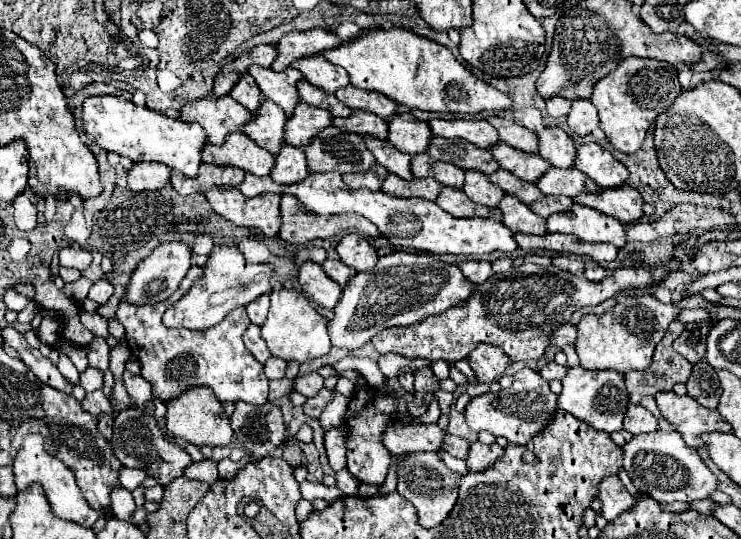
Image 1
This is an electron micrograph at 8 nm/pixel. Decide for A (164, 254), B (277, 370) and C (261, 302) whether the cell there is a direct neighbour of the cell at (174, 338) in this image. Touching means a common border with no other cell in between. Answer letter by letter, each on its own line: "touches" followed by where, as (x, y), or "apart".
A: touches (162, 300)
B: touches (264, 372)
C: touches (247, 314)

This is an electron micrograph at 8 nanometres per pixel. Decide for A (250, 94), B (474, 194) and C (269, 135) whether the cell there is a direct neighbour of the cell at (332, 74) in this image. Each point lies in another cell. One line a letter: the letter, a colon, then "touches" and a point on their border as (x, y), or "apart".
A: apart
B: apart
C: apart

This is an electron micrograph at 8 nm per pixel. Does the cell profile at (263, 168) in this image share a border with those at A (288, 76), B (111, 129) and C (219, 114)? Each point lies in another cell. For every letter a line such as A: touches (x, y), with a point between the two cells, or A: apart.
A: apart
B: touches (201, 151)
C: touches (224, 138)

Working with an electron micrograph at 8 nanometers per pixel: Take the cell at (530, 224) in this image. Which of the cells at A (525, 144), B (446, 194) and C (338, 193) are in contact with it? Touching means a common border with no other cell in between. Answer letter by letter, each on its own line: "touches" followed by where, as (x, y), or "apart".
A: apart
B: touches (500, 211)
C: touches (506, 226)

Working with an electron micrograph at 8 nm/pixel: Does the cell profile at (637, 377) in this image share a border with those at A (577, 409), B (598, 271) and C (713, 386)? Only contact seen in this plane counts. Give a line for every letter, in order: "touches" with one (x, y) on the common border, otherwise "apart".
A: touches (625, 388)
B: apart
C: touches (689, 373)

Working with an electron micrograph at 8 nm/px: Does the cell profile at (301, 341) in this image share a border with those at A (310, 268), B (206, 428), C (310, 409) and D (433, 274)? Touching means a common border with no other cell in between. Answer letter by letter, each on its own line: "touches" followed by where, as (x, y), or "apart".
A: touches (306, 296)
B: apart
C: apart
D: touches (328, 334)

